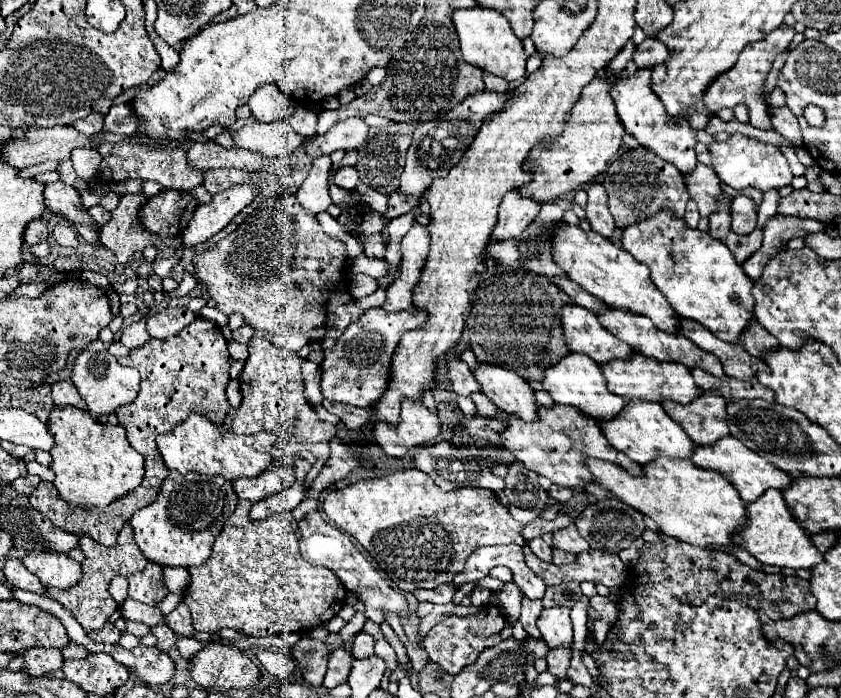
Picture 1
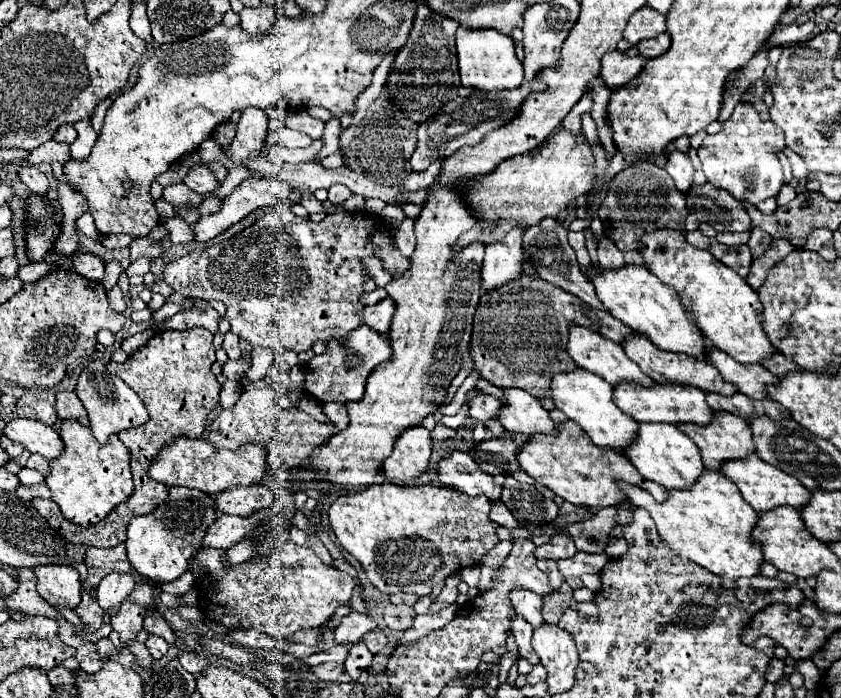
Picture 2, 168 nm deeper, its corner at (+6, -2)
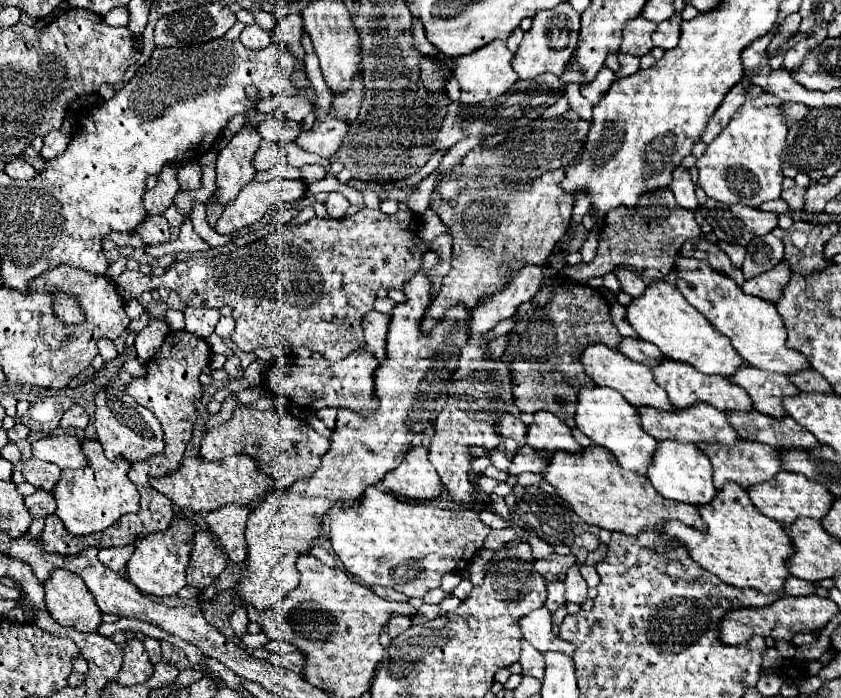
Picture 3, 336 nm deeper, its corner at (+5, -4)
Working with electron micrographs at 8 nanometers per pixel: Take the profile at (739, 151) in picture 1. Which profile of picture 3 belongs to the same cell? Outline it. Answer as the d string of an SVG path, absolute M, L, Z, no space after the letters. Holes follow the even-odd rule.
M770 93L746 99L720 131L720 135L706 147L704 155L696 161L698 183L704 193L720 203L746 203L758 207L764 201L778 199L782 193L782 149L786 147L788 125L782 113L784 101Z

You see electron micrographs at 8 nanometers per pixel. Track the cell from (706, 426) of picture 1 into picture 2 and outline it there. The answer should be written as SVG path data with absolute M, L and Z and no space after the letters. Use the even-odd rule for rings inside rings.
M715 413L711 425L677 425L699 447L705 469L719 469L727 459L739 459L755 451L751 429L733 413Z

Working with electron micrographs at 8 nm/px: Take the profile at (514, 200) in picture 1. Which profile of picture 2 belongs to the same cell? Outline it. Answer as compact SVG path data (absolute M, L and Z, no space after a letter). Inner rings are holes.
M513 227L501 241L485 245L485 259L481 267L483 289L495 289L521 275L521 237L523 229Z

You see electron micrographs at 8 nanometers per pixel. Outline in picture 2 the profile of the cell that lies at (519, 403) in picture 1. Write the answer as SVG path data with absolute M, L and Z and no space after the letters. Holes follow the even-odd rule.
M501 389L503 401L499 409L499 421L507 431L535 435L535 433L555 433L555 423L541 403L523 389Z

